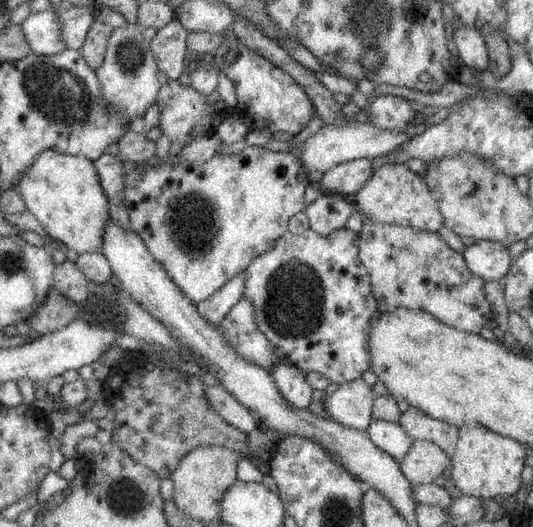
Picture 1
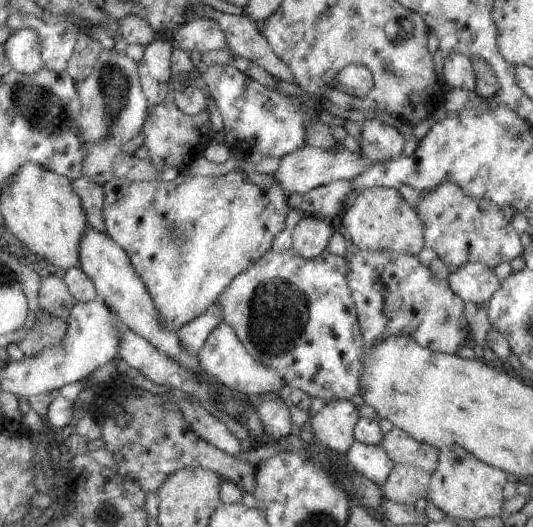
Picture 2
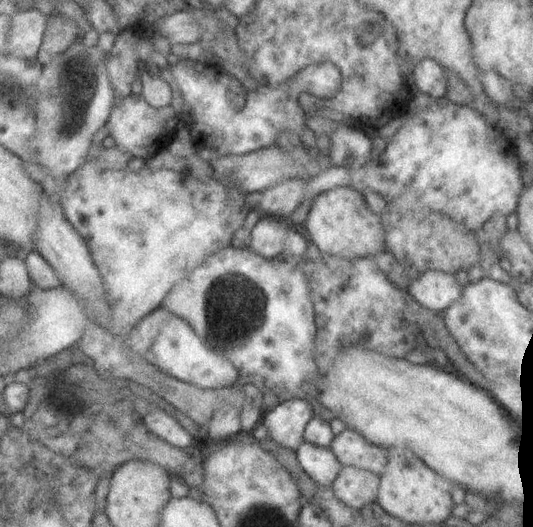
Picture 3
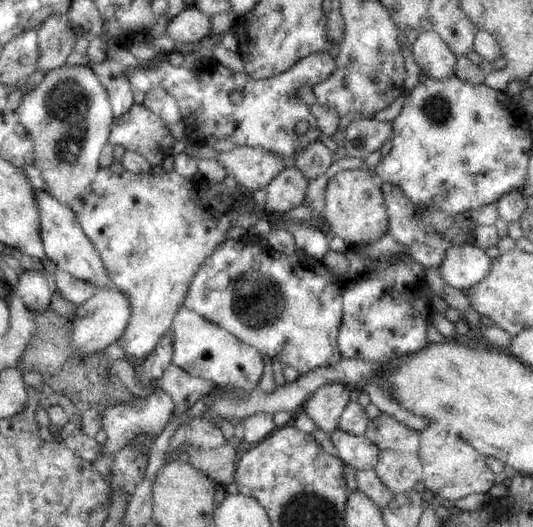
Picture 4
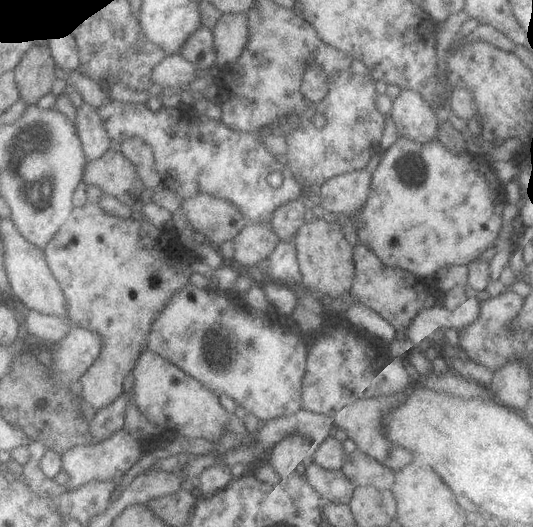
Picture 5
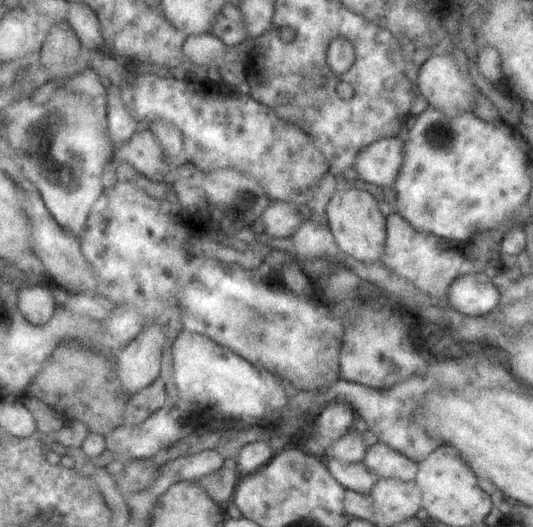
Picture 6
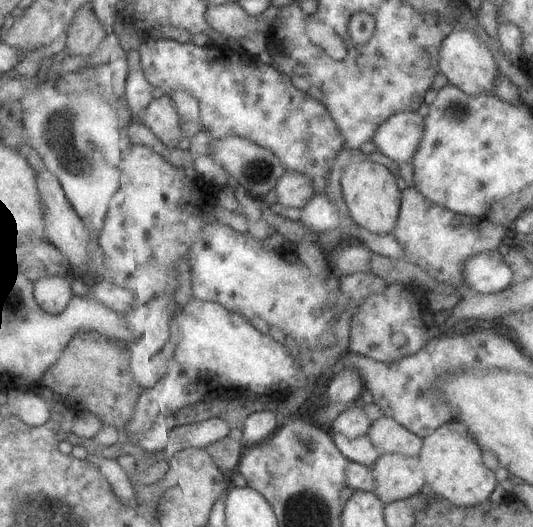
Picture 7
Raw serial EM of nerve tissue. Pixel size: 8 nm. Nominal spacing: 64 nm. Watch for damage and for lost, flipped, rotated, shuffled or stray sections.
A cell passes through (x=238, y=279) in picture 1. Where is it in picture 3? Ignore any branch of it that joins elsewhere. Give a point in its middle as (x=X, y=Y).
(x=141, y=338)

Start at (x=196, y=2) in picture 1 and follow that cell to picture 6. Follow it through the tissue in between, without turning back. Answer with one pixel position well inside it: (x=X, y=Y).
(x=202, y=50)

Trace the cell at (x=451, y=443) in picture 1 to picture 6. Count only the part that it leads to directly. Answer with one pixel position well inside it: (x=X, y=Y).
(x=385, y=464)

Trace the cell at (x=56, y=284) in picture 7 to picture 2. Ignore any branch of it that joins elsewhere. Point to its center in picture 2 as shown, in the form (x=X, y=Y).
(x=53, y=298)

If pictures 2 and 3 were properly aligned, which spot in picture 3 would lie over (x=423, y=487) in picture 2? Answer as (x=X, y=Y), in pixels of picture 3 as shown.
(x=372, y=491)

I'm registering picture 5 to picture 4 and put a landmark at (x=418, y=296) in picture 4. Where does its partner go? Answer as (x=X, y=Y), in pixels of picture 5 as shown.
(x=384, y=355)

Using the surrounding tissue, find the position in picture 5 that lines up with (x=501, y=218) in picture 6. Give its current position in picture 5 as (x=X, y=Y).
(x=467, y=254)

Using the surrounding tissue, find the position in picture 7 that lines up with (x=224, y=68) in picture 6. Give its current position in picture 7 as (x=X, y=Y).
(x=245, y=37)

